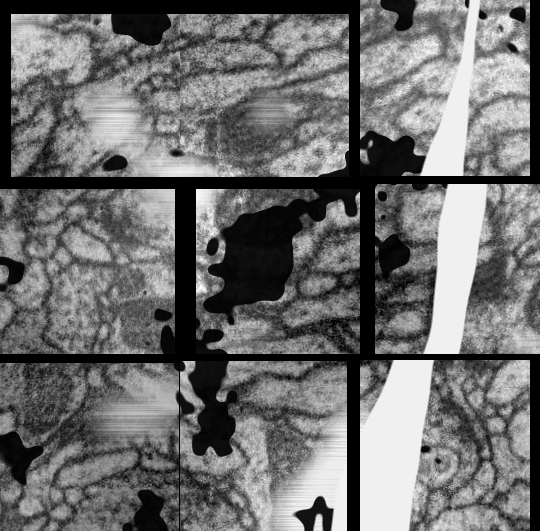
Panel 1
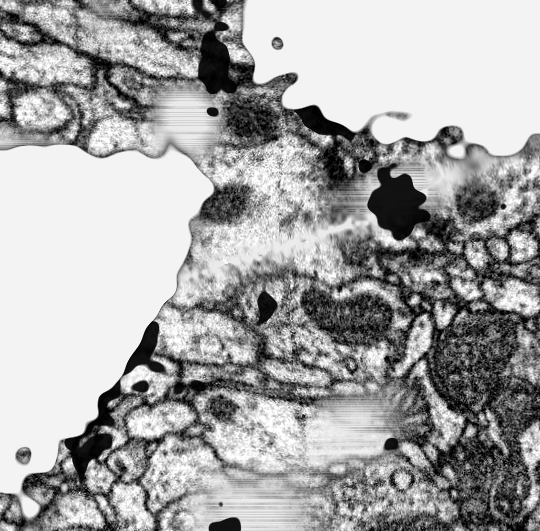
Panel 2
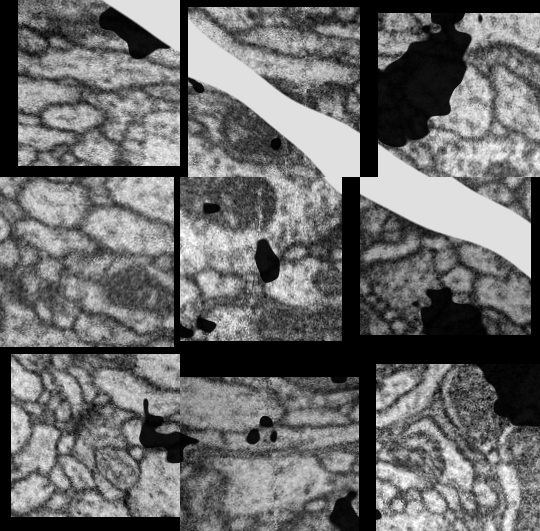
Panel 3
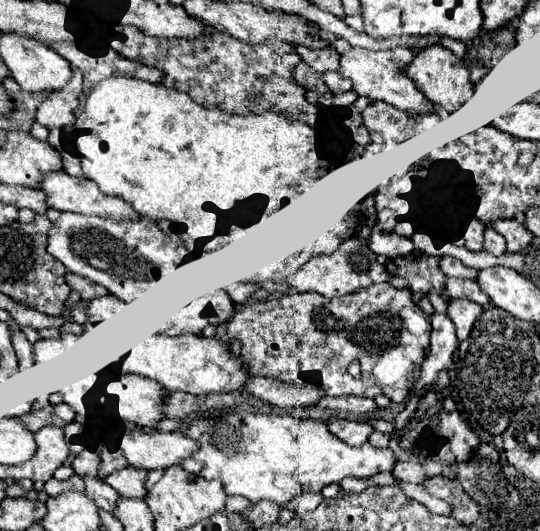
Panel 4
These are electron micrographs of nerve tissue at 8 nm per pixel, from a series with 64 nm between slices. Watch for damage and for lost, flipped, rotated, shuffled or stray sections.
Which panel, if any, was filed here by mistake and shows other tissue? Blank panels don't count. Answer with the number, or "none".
none

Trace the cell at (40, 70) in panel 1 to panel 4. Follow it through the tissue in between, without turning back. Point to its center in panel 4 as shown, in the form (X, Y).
(391, 7)

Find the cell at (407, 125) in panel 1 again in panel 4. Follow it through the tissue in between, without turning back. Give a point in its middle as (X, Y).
(36, 68)

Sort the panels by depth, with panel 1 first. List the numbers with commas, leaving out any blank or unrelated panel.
1, 3, 2, 4

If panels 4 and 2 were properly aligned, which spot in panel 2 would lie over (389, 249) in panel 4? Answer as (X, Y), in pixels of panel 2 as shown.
(380, 236)

